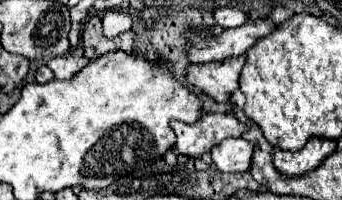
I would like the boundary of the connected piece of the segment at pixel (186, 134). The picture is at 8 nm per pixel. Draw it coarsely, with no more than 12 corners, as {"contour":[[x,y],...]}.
{"contour":[[233,114],[171,120],[175,150],[189,158],[247,132]]}

